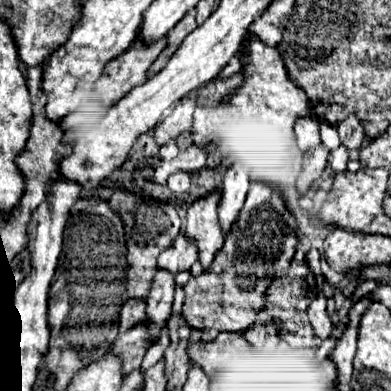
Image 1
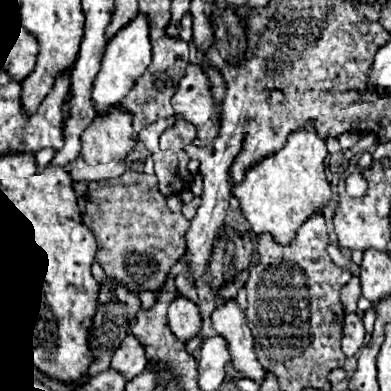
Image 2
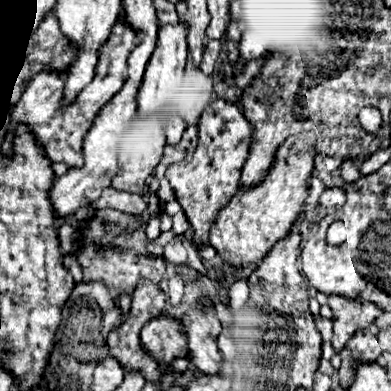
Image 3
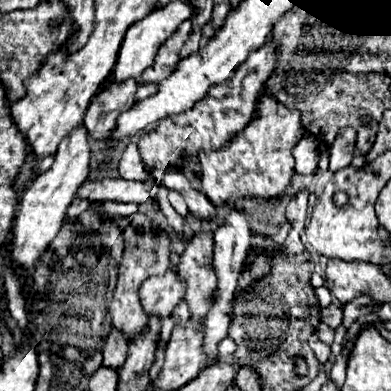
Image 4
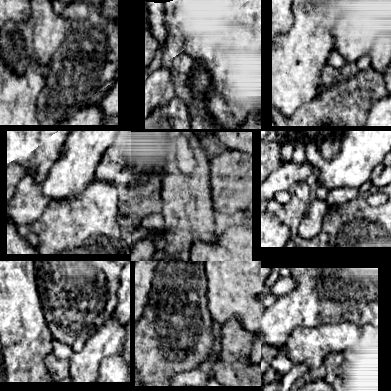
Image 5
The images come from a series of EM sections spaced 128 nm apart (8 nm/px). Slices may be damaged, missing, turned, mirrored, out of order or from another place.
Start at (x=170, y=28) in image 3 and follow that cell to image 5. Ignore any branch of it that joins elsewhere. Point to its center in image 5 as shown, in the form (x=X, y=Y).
(x=74, y=172)

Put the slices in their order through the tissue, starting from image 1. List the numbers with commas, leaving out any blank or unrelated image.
1, 4, 3, 2, 5

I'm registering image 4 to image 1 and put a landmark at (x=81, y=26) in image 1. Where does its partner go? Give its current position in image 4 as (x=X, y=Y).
(x=74, y=44)

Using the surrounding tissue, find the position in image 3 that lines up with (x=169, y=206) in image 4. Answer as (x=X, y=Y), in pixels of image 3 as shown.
(x=174, y=238)

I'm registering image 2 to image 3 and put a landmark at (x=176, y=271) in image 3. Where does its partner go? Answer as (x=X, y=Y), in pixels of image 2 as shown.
(x=195, y=225)

